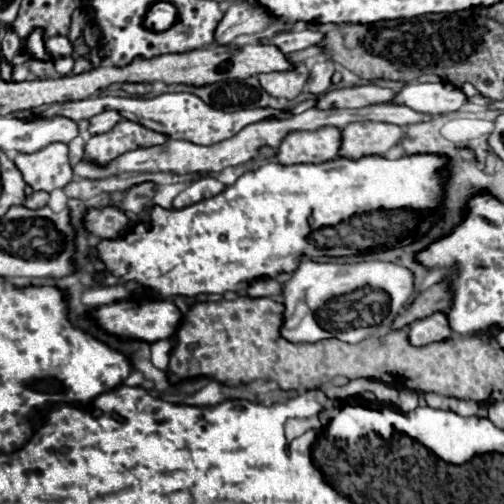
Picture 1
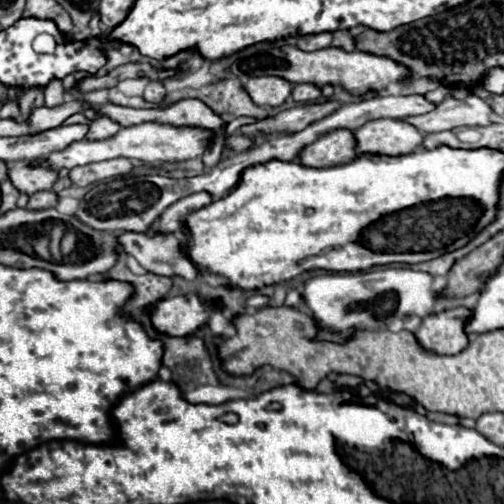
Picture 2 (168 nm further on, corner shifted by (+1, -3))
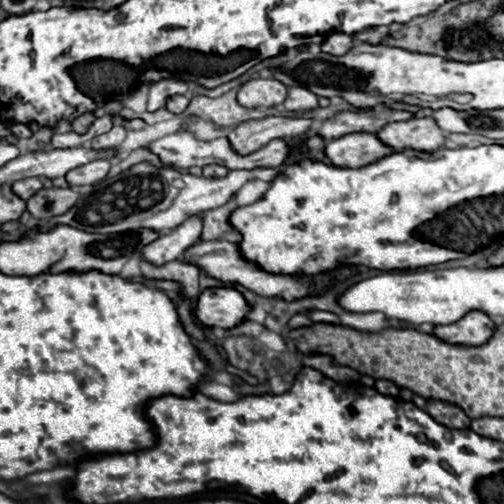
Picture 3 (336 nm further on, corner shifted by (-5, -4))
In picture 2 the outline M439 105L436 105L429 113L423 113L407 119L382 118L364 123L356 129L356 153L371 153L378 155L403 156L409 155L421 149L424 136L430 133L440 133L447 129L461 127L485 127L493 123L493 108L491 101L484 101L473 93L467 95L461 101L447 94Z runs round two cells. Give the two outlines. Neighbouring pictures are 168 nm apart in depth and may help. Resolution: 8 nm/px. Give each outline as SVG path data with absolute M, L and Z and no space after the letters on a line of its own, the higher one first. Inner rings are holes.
M448 93L441 100L429 113L409 117L404 121L412 123L424 135L440 133L455 127L485 127L493 123L492 102L484 101L473 93L461 101Z
M382 118L356 129L356 153L403 156L421 149L424 133L402 119Z

